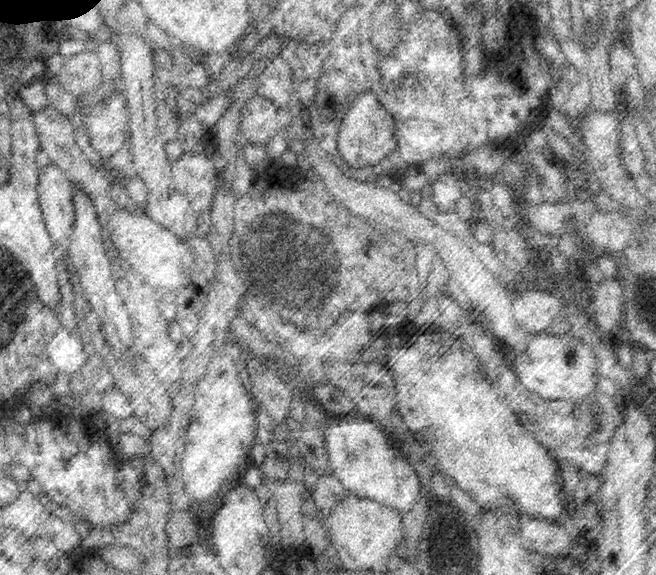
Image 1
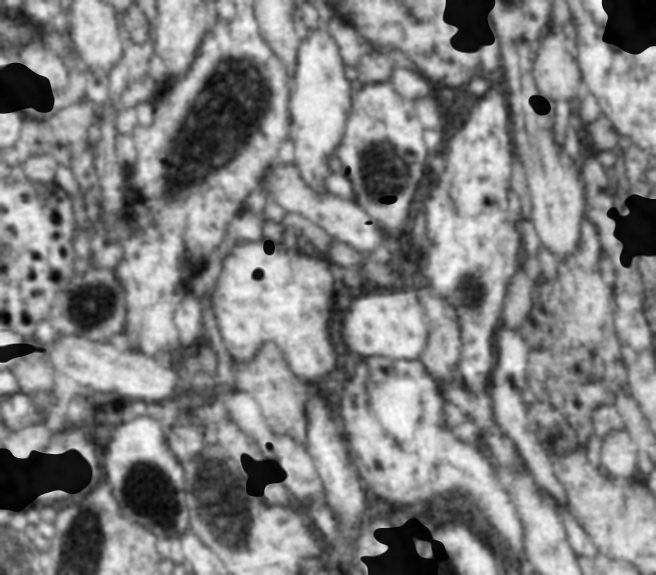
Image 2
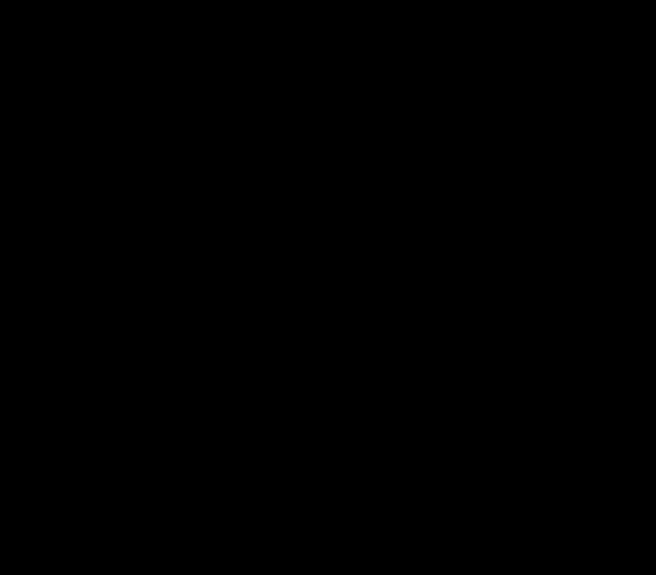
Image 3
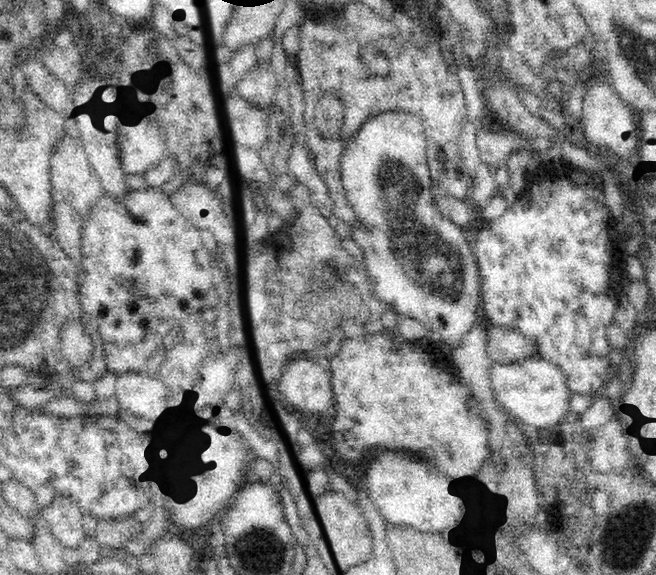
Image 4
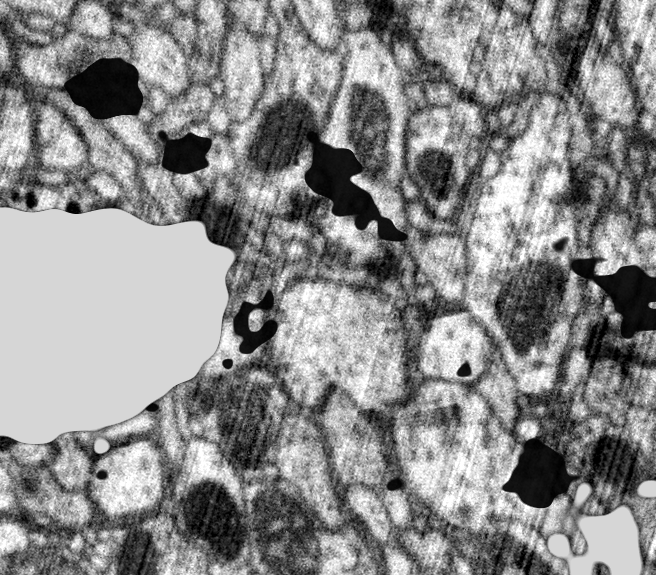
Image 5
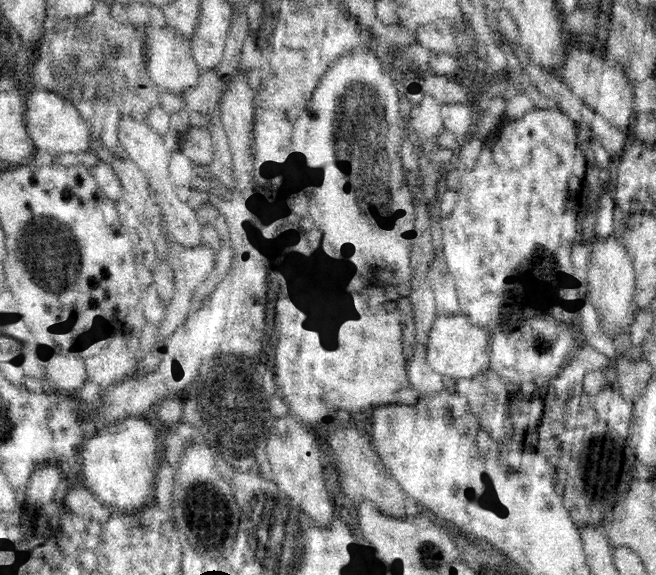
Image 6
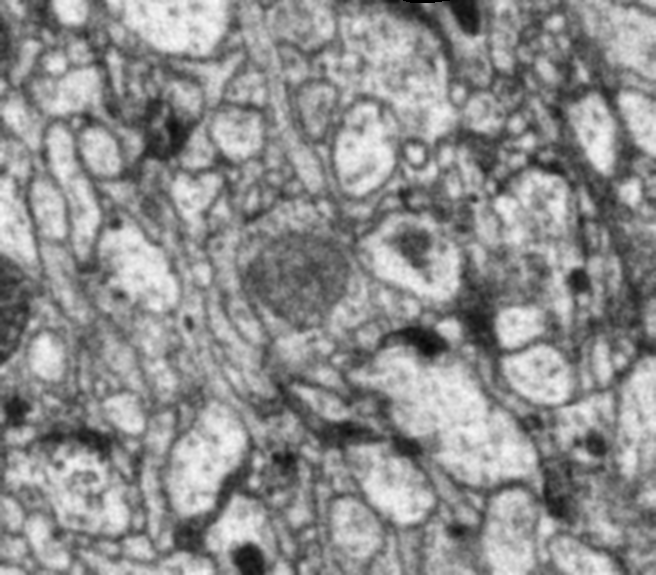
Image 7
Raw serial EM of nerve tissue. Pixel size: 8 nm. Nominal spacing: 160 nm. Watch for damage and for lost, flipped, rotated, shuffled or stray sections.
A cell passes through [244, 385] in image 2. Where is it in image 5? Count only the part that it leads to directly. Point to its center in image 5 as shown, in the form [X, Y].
[356, 452]

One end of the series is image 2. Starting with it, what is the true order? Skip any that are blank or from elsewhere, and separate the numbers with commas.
2, 5, 6, 4, 7, 1

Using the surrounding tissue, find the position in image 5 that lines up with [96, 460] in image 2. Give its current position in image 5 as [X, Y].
[148, 478]

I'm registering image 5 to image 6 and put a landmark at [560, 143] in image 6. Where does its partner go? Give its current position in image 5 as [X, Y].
[575, 152]

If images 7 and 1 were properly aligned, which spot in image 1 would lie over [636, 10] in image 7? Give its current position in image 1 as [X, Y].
[636, 2]

